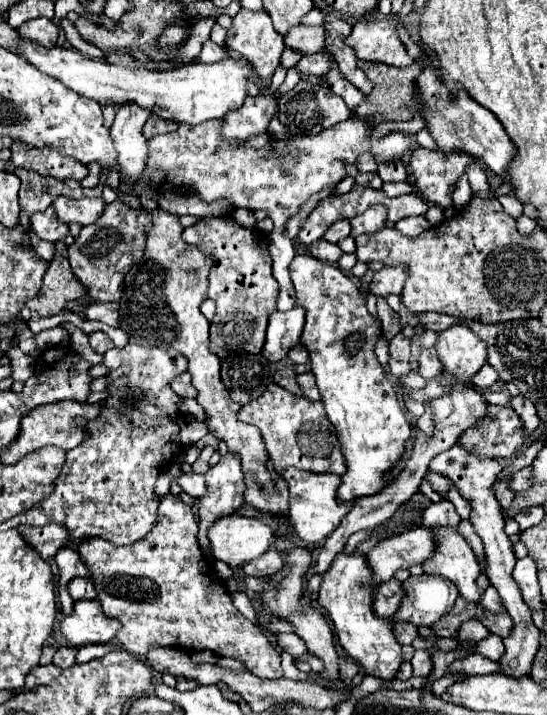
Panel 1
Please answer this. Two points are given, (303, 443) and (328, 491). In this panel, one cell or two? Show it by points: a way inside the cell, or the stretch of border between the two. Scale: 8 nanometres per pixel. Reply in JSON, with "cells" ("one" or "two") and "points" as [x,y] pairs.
{"cells":"two","points":[[282,476],[283,473],[286,471],[286,468],[292,466],[310,472],[334,473],[342,475]]}

